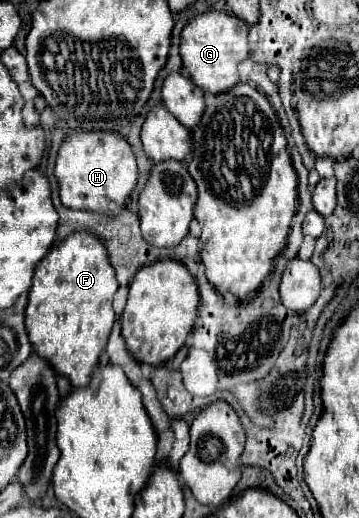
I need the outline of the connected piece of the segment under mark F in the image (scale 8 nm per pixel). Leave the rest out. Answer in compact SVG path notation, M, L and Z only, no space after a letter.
M74 233L72 237L58 241L52 247L52 251L36 265L26 307L26 331L34 351L40 357L48 359L54 371L68 377L74 387L88 385L92 365L100 361L100 353L106 347L116 317L112 307L116 289L118 289L116 271L108 261L108 253L104 253L104 245L100 245L100 241L92 237L92 233Z

